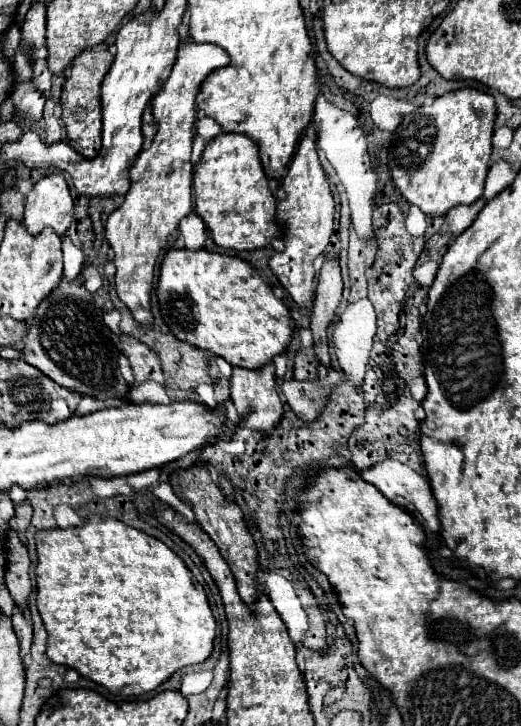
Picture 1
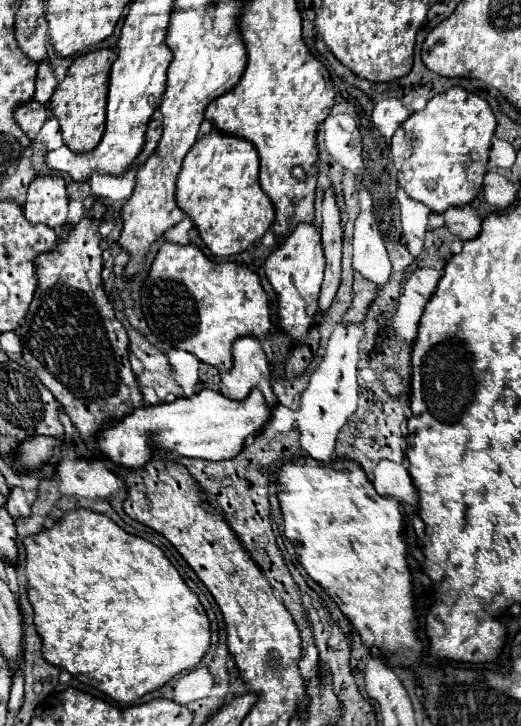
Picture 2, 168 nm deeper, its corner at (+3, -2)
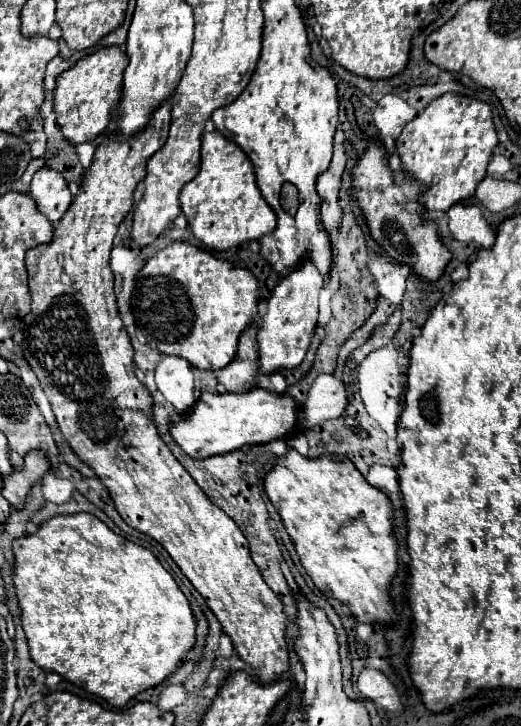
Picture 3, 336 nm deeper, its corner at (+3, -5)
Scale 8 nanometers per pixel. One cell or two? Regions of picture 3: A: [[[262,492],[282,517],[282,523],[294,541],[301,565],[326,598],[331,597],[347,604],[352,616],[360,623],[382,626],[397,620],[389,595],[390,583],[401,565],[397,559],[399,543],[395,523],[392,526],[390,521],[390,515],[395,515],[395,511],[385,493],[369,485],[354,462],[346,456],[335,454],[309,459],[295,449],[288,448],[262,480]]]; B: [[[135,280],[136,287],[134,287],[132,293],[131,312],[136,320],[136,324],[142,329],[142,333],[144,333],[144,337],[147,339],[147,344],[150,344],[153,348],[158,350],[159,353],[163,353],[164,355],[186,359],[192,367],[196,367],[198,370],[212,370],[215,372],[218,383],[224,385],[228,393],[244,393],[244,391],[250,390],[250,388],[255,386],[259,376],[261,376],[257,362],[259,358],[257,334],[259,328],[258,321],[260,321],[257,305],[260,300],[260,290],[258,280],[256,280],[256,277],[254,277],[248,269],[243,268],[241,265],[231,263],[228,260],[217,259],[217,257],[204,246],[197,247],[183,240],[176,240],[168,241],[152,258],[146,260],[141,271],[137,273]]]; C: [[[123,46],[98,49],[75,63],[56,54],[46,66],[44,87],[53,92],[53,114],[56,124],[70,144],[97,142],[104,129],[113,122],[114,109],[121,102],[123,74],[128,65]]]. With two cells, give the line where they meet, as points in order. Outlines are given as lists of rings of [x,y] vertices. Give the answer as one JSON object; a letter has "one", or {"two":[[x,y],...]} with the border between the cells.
{"A":"one","B":{"two":[[257,322],[253,321],[239,335],[233,357],[227,364],[215,372]]},"C":{"two":[[72,63],[55,78],[53,91]]}}

